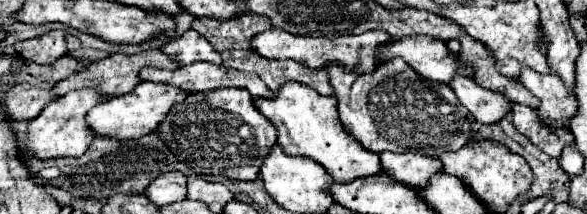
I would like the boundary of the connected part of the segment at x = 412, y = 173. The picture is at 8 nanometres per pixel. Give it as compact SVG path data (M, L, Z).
M383 152L381 164L387 176L411 188L429 186L429 180L443 170L443 164L437 158L429 158L429 156L413 154L413 152L403 152L403 154Z

